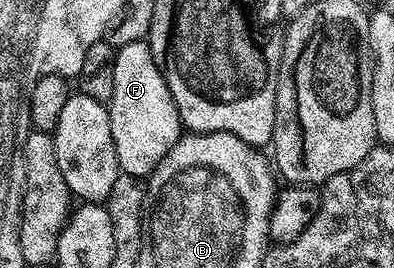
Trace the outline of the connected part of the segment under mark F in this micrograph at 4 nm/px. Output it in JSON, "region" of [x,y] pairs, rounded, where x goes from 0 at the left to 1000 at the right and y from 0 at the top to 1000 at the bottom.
{"region":[[[373,149],[327,157],[327,172],[307,172],[294,190],[277,414],[305,646],[345,664],[381,660],[419,575],[429,575],[434,549],[452,530],[459,451],[411,250],[388,216]]]}

